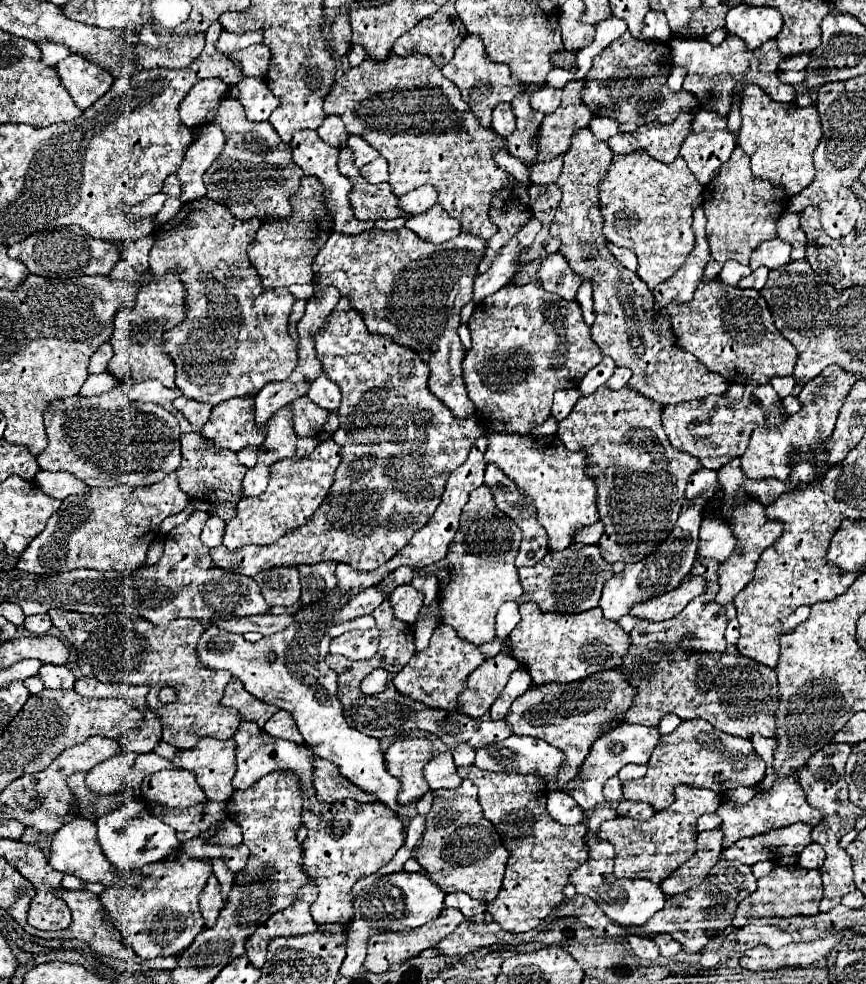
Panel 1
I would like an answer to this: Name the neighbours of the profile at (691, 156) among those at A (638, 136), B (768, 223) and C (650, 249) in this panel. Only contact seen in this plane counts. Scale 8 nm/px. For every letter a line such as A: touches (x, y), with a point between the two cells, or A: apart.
A: touches (681, 143)
B: touches (720, 166)
C: touches (691, 170)

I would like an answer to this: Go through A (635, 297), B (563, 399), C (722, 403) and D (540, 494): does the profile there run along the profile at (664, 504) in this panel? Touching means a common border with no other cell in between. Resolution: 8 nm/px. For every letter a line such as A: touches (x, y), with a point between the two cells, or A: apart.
A: touches (644, 396)
B: touches (571, 409)
C: touches (671, 443)
D: touches (586, 470)

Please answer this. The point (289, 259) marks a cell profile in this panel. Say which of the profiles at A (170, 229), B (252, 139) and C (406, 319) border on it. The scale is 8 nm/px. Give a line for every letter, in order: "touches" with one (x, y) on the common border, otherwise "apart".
A: touches (255, 268)
B: touches (290, 203)
C: touches (317, 253)

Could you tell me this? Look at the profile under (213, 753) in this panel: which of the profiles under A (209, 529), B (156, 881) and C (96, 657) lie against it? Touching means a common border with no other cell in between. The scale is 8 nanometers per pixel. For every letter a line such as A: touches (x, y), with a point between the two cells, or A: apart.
A: apart
B: apart
C: touches (205, 736)

